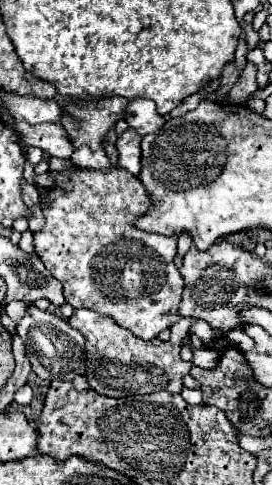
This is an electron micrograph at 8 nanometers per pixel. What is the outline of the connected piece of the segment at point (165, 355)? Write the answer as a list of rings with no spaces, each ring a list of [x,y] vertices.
[[[75,310],[73,316],[69,318],[69,324],[77,328],[85,336],[85,350],[87,356],[91,358],[91,370],[87,370],[89,384],[95,392],[107,394],[113,398],[123,398],[127,394],[151,394],[157,390],[167,390],[167,392],[181,392],[183,388],[183,376],[189,374],[191,362],[183,362],[179,356],[182,339],[187,334],[187,326],[197,320],[194,317],[182,319],[181,331],[179,324],[171,328],[171,340],[161,342],[159,338],[153,340],[141,340],[137,338],[131,330],[119,326],[113,318],[95,314],[91,310]]]

